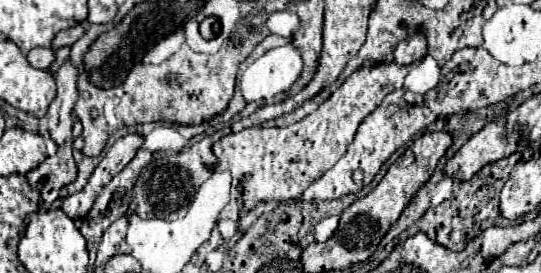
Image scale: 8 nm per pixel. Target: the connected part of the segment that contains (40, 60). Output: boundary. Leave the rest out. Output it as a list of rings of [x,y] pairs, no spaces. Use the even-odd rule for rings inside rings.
[[[36,47],[28,53],[28,63],[32,67],[38,67],[38,69],[48,69],[50,63],[54,61],[54,51],[52,49],[42,49],[42,47]]]

